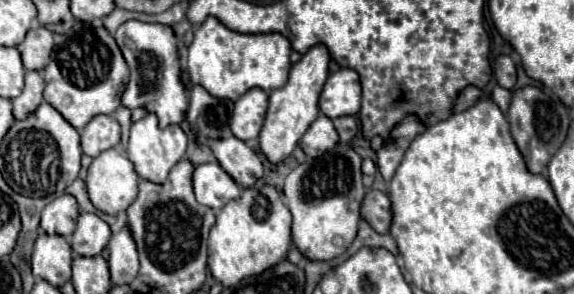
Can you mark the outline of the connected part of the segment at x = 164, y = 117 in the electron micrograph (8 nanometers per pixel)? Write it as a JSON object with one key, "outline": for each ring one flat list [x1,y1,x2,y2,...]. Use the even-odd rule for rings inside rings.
{"outline":[[126,21,114,33,114,39,130,65,130,81,122,95,122,105,128,109,144,107,158,115,160,127,182,123,188,111,188,97,180,81,182,69,182,39,168,25,152,25,142,21]]}

